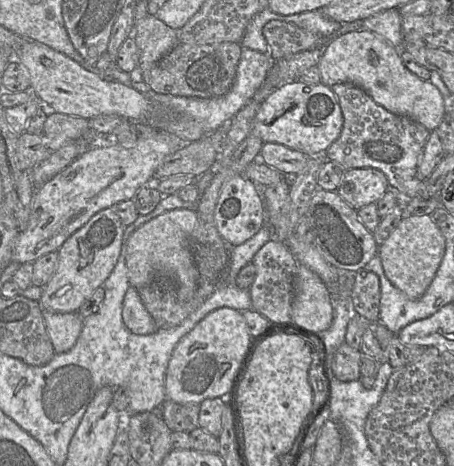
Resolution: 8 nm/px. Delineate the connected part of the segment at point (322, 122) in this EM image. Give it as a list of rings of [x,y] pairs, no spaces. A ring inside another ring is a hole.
[[[290,82],[275,89],[260,105],[253,131],[265,143],[278,143],[309,157],[323,156],[340,136],[343,114],[331,87],[323,83]]]

